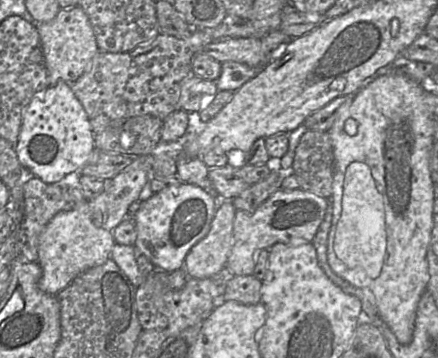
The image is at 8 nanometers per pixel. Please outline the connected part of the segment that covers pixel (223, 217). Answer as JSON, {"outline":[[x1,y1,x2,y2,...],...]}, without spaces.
{"outline":[[219,199,208,234,185,257,183,269,189,277,210,278,226,266,233,245,236,211,232,200]]}

